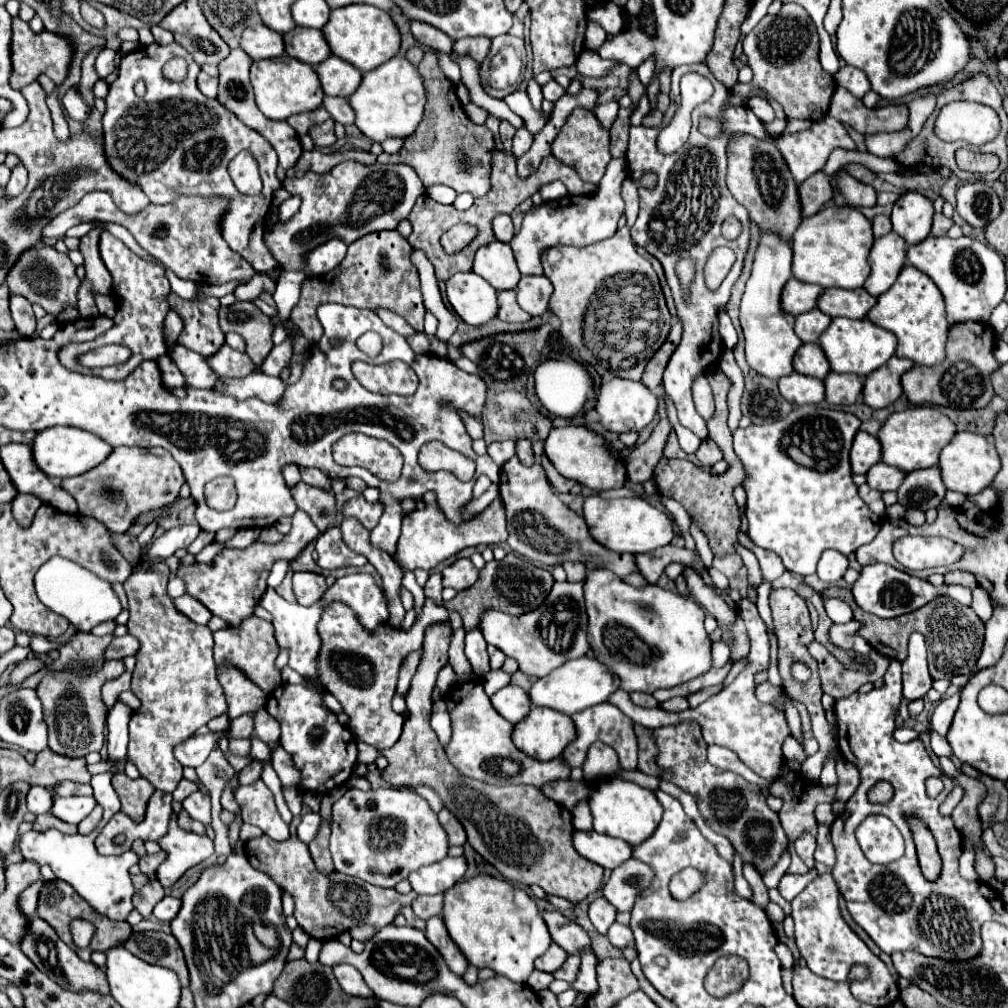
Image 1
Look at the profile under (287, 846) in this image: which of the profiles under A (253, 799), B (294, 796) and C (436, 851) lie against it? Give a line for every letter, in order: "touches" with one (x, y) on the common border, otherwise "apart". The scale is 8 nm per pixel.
A: touches (276, 840)
B: apart
C: touches (362, 880)

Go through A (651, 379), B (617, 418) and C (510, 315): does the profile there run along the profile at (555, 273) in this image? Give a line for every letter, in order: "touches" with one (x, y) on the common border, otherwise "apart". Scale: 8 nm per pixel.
A: touches (653, 355)
B: touches (622, 378)
C: apart

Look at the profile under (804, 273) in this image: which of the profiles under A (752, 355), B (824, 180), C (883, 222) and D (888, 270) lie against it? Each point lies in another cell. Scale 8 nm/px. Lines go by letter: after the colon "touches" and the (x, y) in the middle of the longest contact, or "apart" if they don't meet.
A: touches (791, 259)
B: touches (817, 211)
C: touches (872, 229)
D: touches (869, 263)

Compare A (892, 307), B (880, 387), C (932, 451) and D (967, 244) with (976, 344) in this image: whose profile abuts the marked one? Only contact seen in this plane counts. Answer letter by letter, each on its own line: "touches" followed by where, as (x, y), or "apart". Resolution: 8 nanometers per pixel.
A: touches (944, 351)
B: touches (900, 380)
C: touches (922, 405)
D: touches (969, 320)

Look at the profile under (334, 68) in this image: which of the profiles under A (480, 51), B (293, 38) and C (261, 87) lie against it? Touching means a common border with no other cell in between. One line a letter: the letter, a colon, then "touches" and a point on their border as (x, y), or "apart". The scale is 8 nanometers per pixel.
A: apart
B: touches (323, 60)
C: touches (319, 80)

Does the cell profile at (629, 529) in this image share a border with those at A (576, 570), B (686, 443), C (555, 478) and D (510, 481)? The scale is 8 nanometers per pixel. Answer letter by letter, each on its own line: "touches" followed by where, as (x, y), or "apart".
A: apart
B: apart
C: apart
D: touches (599, 542)

